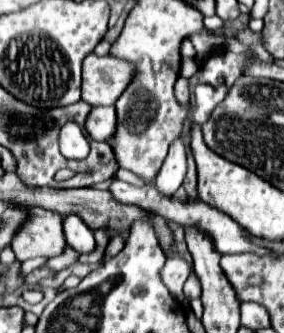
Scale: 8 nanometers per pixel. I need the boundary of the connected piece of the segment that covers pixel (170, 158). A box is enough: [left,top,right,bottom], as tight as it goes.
[155,137,187,197]

